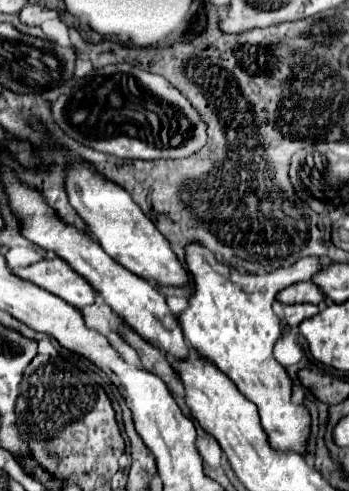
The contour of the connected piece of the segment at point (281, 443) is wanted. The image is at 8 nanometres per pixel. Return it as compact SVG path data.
M191 242L185 250L185 262L195 286L189 296L189 306L177 316L185 338L197 354L205 356L225 372L235 382L237 390L257 406L261 426L267 430L273 448L305 454L309 412L305 406L295 406L291 402L291 378L273 356L273 346L283 334L273 312L273 302L279 290L317 274L321 268L319 258L301 258L289 268L277 268L259 276L217 262L215 254L199 246L199 242Z

